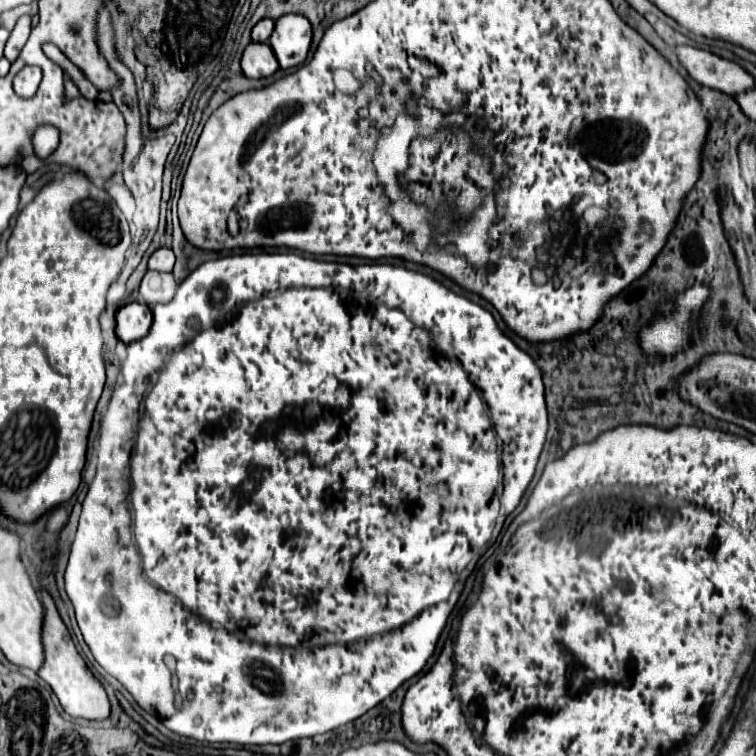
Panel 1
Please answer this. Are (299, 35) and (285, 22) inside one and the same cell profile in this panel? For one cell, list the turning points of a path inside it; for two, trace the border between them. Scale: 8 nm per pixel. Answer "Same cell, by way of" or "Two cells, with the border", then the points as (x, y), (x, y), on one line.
Same cell, by way of (297, 31)

